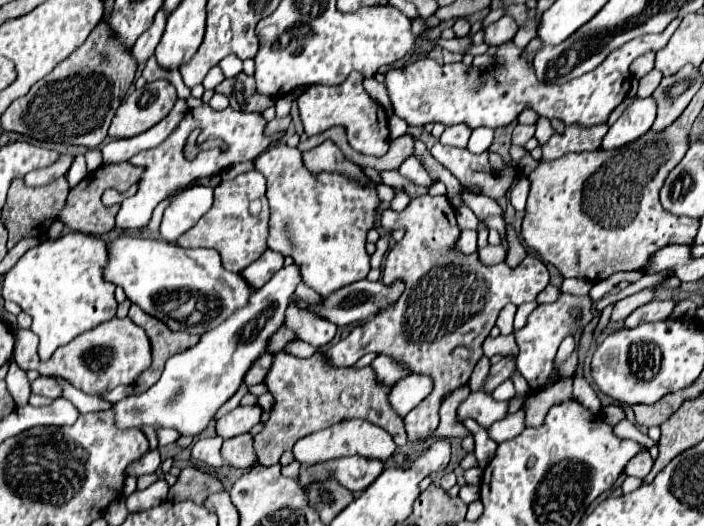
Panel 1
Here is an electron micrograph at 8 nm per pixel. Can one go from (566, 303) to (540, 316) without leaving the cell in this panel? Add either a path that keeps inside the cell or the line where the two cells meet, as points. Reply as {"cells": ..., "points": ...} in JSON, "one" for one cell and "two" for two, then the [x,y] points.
{"cells":"one","points":[[557,315]]}

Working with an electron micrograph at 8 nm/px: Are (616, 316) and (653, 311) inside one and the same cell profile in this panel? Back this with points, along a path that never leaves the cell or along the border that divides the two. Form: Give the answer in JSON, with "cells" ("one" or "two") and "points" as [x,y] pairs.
{"cells":"two","points":[[625,322],[625,319],[635,309],[650,303],[654,299]]}

